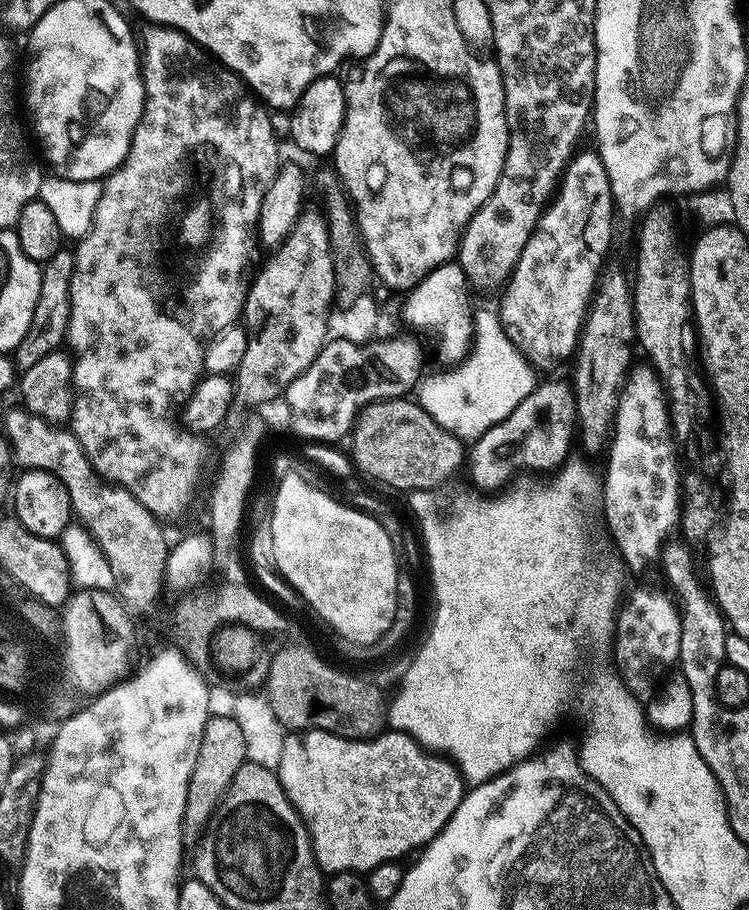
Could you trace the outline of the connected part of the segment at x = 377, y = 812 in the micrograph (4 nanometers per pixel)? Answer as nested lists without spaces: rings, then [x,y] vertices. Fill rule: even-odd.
[[[308,729],[308,731],[293,731],[285,735],[282,746],[282,758],[275,769],[276,777],[280,780],[282,790],[287,794],[288,800],[296,808],[300,815],[300,821],[306,826],[308,837],[312,839],[312,853],[321,872],[331,874],[334,872],[358,872],[366,874],[374,866],[391,860],[400,862],[407,852],[415,853],[430,843],[438,833],[450,822],[454,810],[462,802],[466,791],[466,781],[460,774],[460,769],[451,760],[431,751],[425,750],[413,736],[407,736],[404,732],[384,730],[379,735],[366,740],[349,740],[346,737],[335,736],[333,733],[324,732],[321,729]]]

